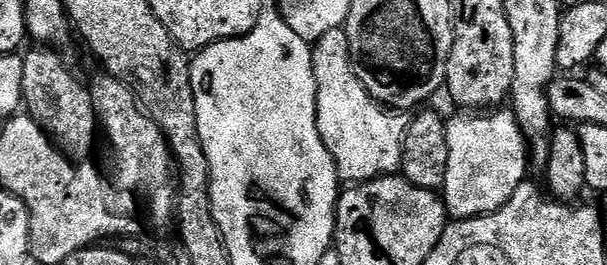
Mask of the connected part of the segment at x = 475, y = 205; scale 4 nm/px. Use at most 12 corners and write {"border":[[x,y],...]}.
{"border":[[514,114],[446,124],[441,198],[455,221],[501,210],[528,178]]}

